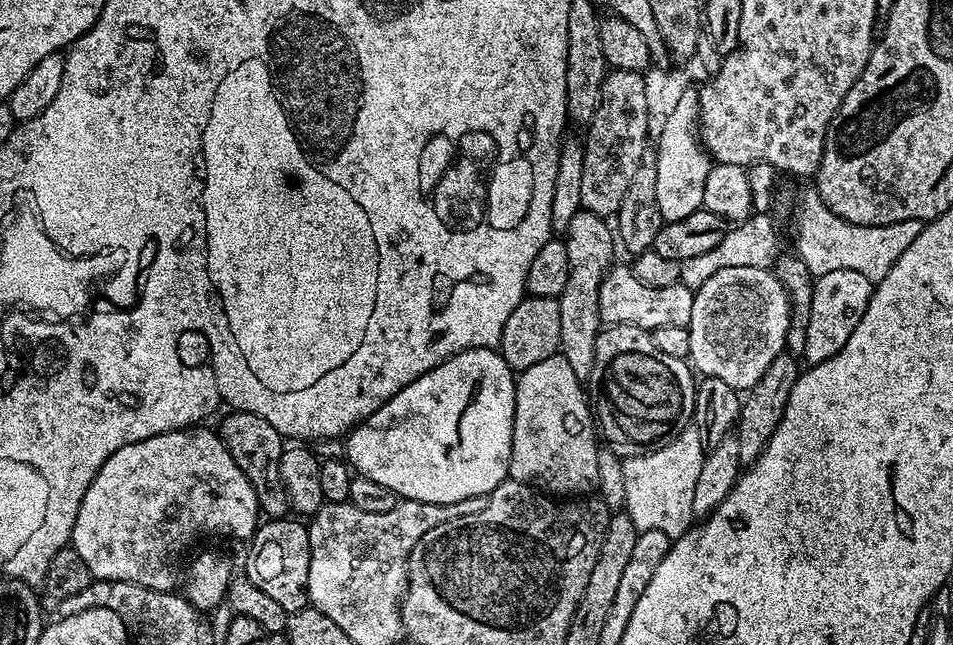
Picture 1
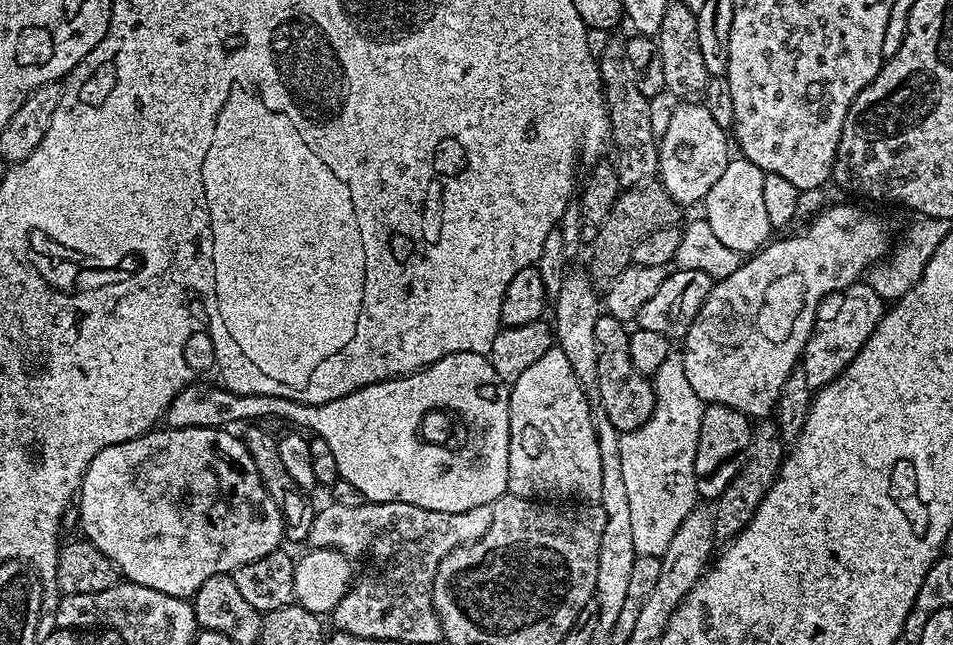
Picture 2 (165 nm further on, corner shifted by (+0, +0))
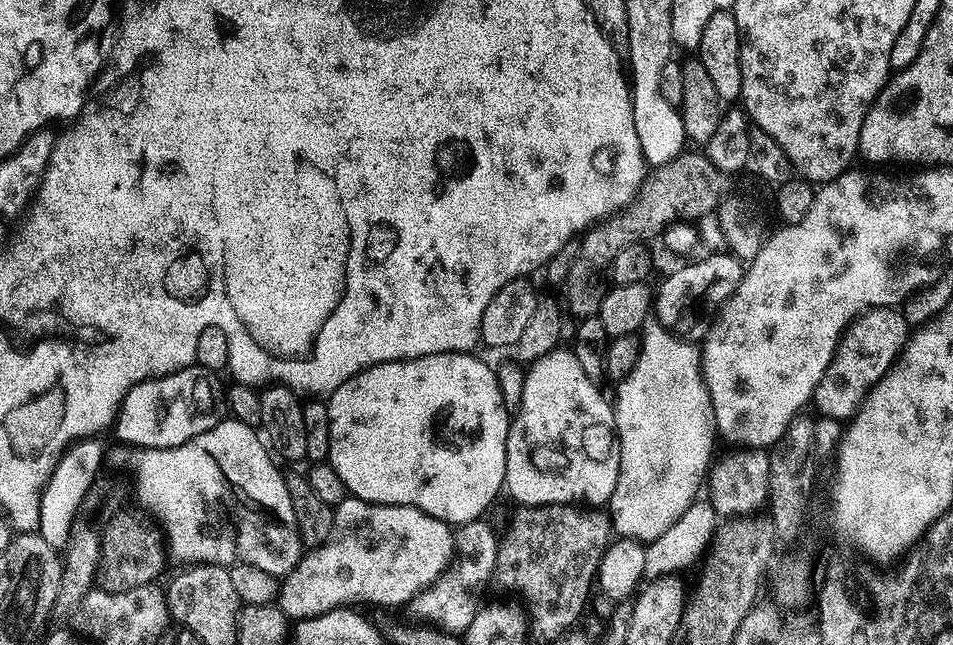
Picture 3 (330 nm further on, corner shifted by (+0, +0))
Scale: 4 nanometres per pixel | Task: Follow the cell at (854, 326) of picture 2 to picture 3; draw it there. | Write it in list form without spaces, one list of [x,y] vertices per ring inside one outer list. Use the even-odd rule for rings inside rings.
[[[896,306],[867,308],[848,325],[836,344],[836,353],[828,369],[822,378],[818,378],[818,386],[812,391],[811,407],[816,407],[821,417],[839,422],[851,420],[868,391],[892,368],[910,335],[909,317],[900,311]]]

